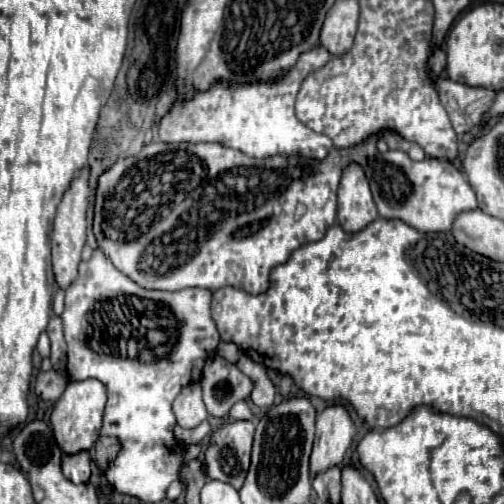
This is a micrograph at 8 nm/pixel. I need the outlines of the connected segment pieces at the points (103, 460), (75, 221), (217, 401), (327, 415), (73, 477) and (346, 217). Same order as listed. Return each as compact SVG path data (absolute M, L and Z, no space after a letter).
M99 437L99 445L93 445L93 461L97 467L107 469L107 465L117 457L119 453L119 441L115 437Z
M83 169L81 175L71 183L69 191L63 195L55 223L53 223L53 235L51 235L51 245L53 245L53 273L55 273L55 283L59 289L67 289L73 279L77 279L77 267L81 263L81 251L85 245L85 215L87 215L87 197L89 197L89 187L87 187L87 177L89 171Z
M215 355L205 363L201 387L205 407L213 417L225 417L235 401L249 399L253 391L251 379L221 355Z
M333 405L317 415L317 431L311 453L311 479L317 471L329 471L343 461L355 435L355 425L345 407Z
M87 451L63 457L63 475L73 483L87 483L91 475L91 459Z
M351 163L343 171L337 199L337 219L347 233L357 233L379 217L377 205L369 191L367 177L357 163Z

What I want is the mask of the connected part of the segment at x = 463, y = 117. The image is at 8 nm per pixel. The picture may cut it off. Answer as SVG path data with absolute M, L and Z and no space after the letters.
M447 77L437 79L435 89L439 93L441 105L445 107L453 129L463 135L471 131L475 125L479 125L483 113L491 107L495 99L495 91L481 89L481 87L469 87L457 81L451 81Z

